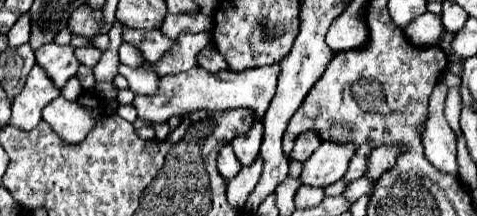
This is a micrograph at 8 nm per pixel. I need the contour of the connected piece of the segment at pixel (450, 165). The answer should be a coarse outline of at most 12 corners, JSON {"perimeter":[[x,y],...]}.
{"perimeter":[[447,91],[431,93],[422,131],[428,161],[457,175],[455,133],[443,117]]}

